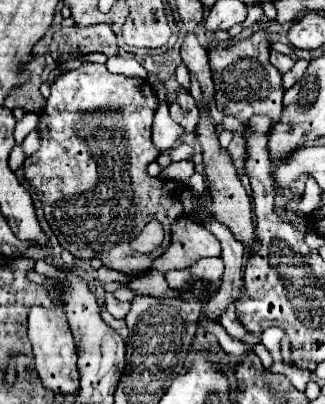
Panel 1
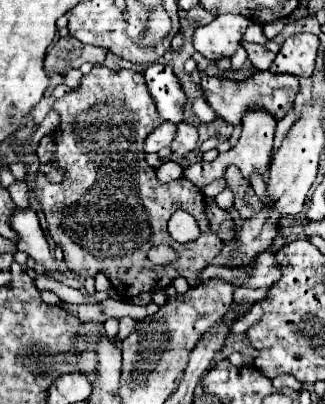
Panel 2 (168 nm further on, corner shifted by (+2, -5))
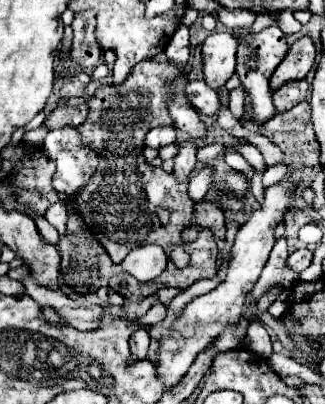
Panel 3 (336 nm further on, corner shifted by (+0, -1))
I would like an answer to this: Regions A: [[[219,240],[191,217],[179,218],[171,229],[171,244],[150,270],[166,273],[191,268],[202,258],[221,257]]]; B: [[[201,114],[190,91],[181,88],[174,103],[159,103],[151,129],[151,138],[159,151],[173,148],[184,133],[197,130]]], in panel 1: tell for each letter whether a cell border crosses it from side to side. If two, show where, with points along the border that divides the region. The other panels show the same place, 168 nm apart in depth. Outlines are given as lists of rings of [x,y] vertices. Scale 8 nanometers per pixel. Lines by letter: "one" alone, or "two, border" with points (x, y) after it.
A: one
B: two, border (168, 104), (169, 115), (185, 132)

